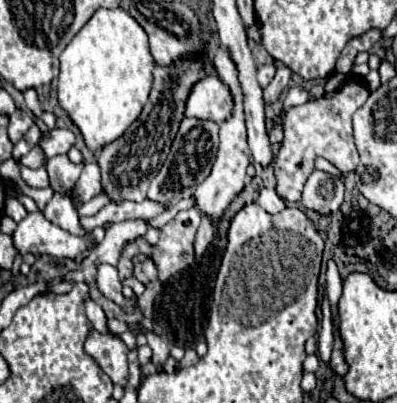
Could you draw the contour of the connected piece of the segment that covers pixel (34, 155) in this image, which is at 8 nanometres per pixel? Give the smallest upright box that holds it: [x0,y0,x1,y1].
[19,147,45,167]

